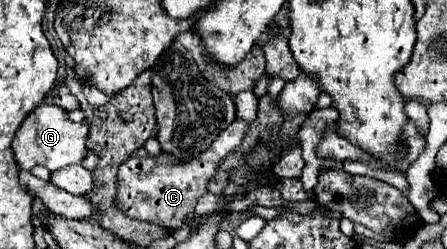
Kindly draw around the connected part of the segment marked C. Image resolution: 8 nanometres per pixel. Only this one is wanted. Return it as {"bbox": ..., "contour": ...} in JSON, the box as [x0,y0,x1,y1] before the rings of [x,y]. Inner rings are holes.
{"bbox":[117,119,251,231],"contour":[[[235,119],[225,131],[219,133],[219,137],[201,155],[189,161],[179,161],[165,153],[157,157],[145,157],[145,159],[129,157],[119,169],[119,187],[117,187],[119,209],[131,219],[149,221],[169,231],[179,229],[195,211],[199,197],[209,193],[207,185],[217,175],[223,159],[235,153],[235,149],[243,143],[249,125],[251,125],[249,121]]]}

